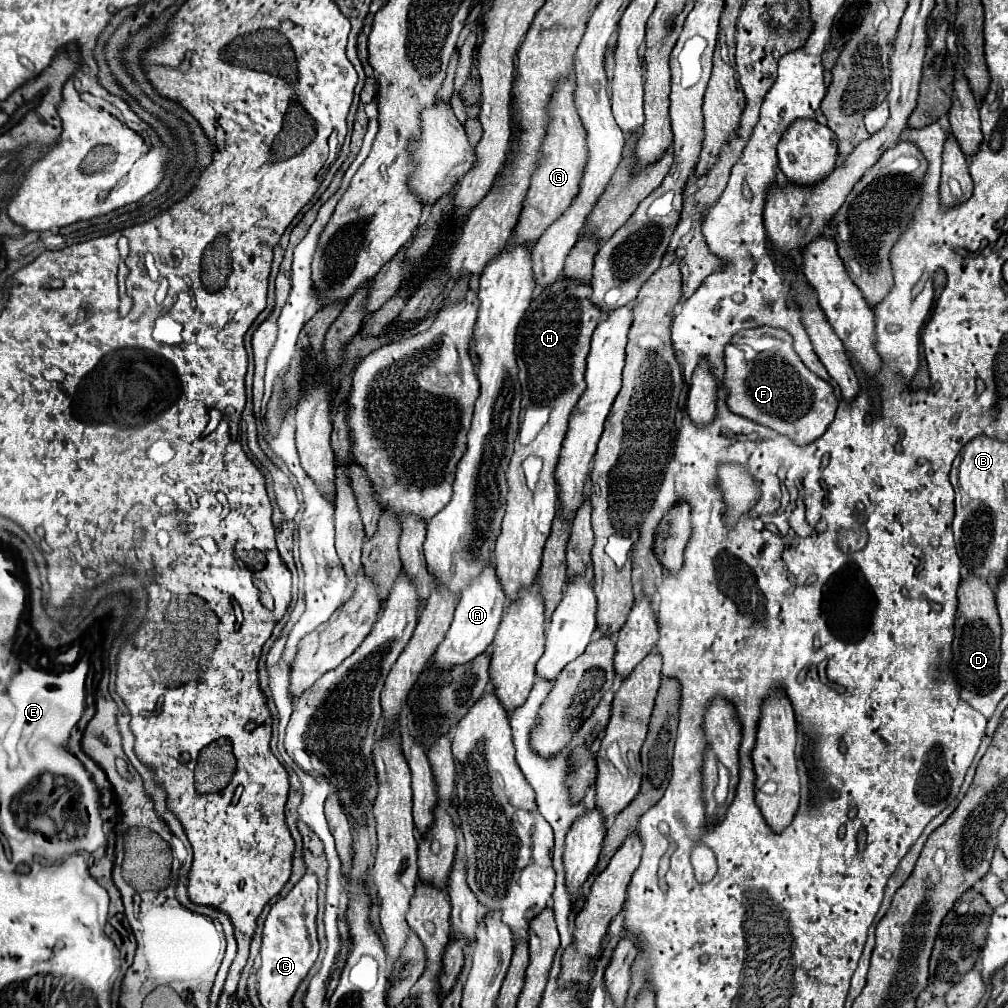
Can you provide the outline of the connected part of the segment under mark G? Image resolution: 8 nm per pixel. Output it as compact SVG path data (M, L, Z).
M565 79L551 97L551 103L549 103L551 121L547 127L547 137L541 147L543 157L539 159L537 171L531 177L531 187L523 203L519 223L515 227L513 239L517 243L537 241L543 235L543 231L565 211L565 207L571 205L573 197L579 191L579 179L583 175L583 167L587 161L587 147L585 147L585 129L581 125L581 119L573 103L573 89L575 89L575 83Z

